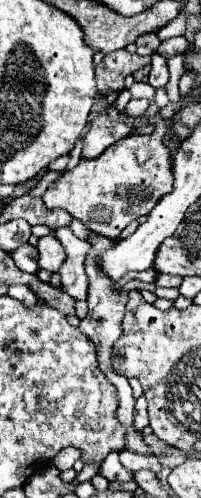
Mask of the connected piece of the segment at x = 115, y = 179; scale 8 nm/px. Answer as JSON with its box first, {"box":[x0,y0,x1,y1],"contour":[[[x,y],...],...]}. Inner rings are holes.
{"box":[43,82,173,238],"contour":[[[134,82],[141,96],[150,101],[150,106],[142,118],[147,119],[157,130],[151,136],[129,136],[119,140],[115,146],[107,148],[97,158],[81,158],[73,170],[67,170],[61,178],[49,184],[43,194],[43,202],[49,210],[63,208],[73,218],[81,220],[89,230],[103,234],[107,238],[119,238],[121,230],[135,218],[147,216],[153,206],[171,192],[173,172],[169,148],[163,144],[165,124],[159,116],[160,107],[155,102],[155,89],[149,83]]]}

